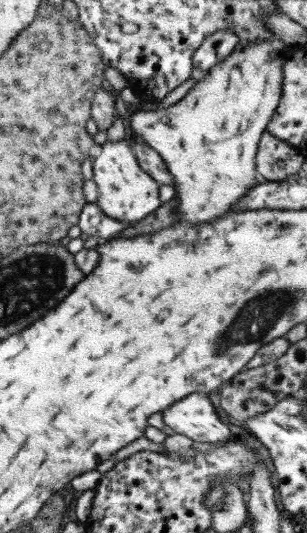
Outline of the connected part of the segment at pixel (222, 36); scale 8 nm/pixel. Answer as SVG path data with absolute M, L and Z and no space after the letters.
M229 28L208 35L191 56L194 73L204 73L216 63L223 61L237 43L239 41L236 35Z

